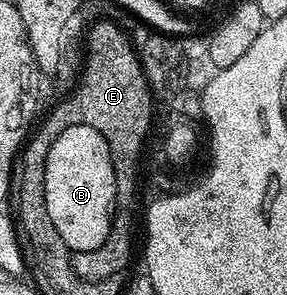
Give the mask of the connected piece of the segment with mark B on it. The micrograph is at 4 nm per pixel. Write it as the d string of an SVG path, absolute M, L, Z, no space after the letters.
M68 126L64 134L52 142L44 161L44 198L48 202L48 218L56 226L56 234L74 252L91 252L102 246L109 236L111 217L115 211L114 178L110 147L92 126Z

